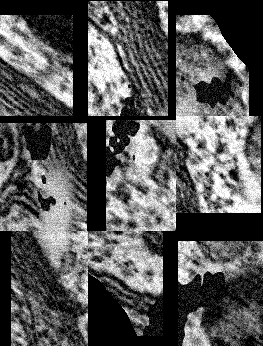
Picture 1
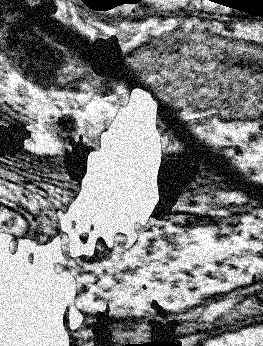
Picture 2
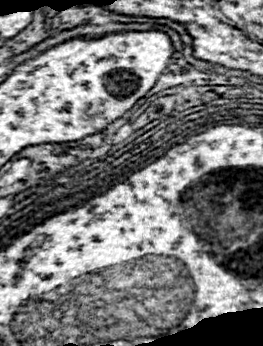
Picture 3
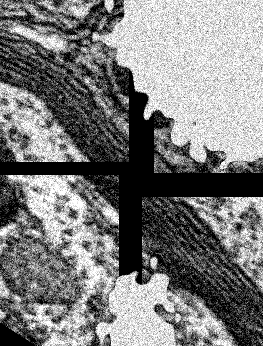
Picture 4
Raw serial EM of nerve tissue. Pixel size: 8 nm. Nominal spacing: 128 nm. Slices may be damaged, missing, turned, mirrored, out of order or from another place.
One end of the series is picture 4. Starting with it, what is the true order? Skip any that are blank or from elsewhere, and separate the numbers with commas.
4, 1, 2, 3

